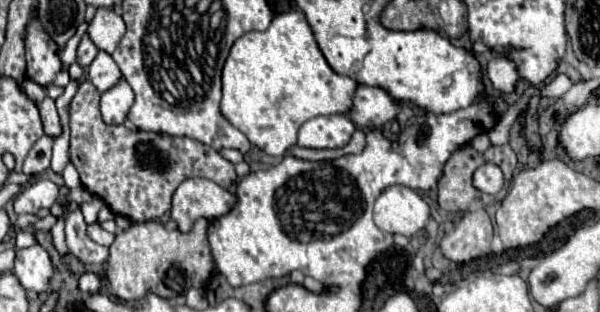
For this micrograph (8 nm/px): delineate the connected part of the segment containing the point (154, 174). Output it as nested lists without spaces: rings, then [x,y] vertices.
[[[91,81],[79,83],[77,95],[71,101],[71,149],[69,149],[69,159],[77,167],[81,175],[81,183],[87,187],[89,193],[99,195],[113,213],[125,215],[131,221],[143,223],[143,221],[153,221],[159,219],[163,213],[171,209],[171,197],[175,189],[179,187],[181,181],[189,177],[205,177],[215,181],[217,185],[231,189],[235,187],[237,173],[233,163],[229,163],[225,157],[221,157],[213,147],[203,145],[195,139],[179,139],[179,145],[175,143],[173,137],[163,135],[163,133],[145,133],[137,129],[127,129],[125,125],[105,125],[99,113],[99,99],[101,93],[95,89]]]

